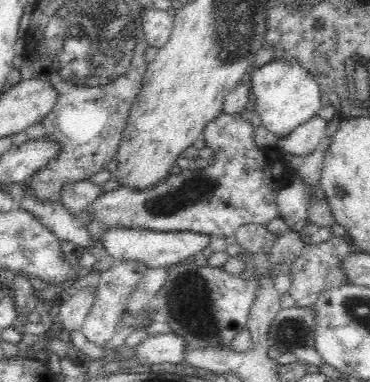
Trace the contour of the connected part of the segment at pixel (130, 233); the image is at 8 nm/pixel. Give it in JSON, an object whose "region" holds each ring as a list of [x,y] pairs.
{"region":[[[106,228],[102,234],[101,243],[103,250],[111,256],[114,262],[133,261],[147,265],[147,268],[167,267],[177,264],[185,258],[191,258],[193,254],[202,252],[211,242],[211,236],[191,231],[157,232],[148,228]]]}

